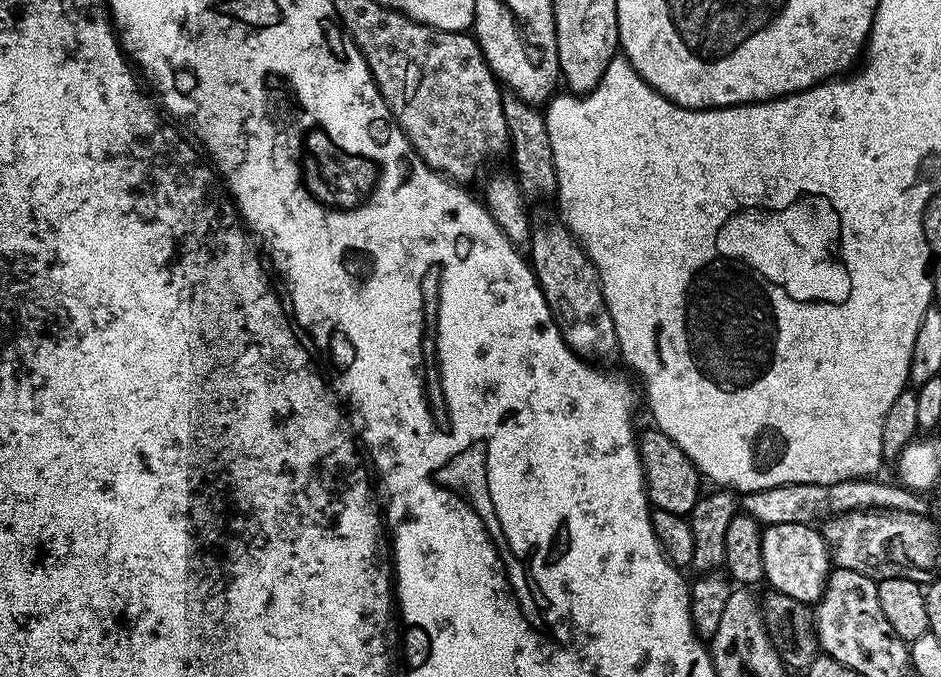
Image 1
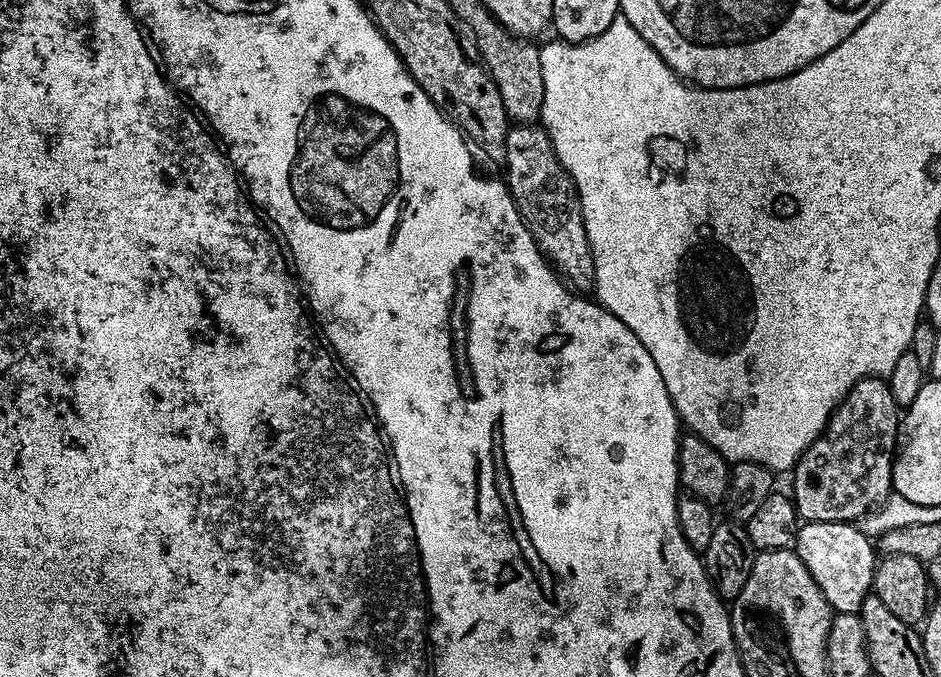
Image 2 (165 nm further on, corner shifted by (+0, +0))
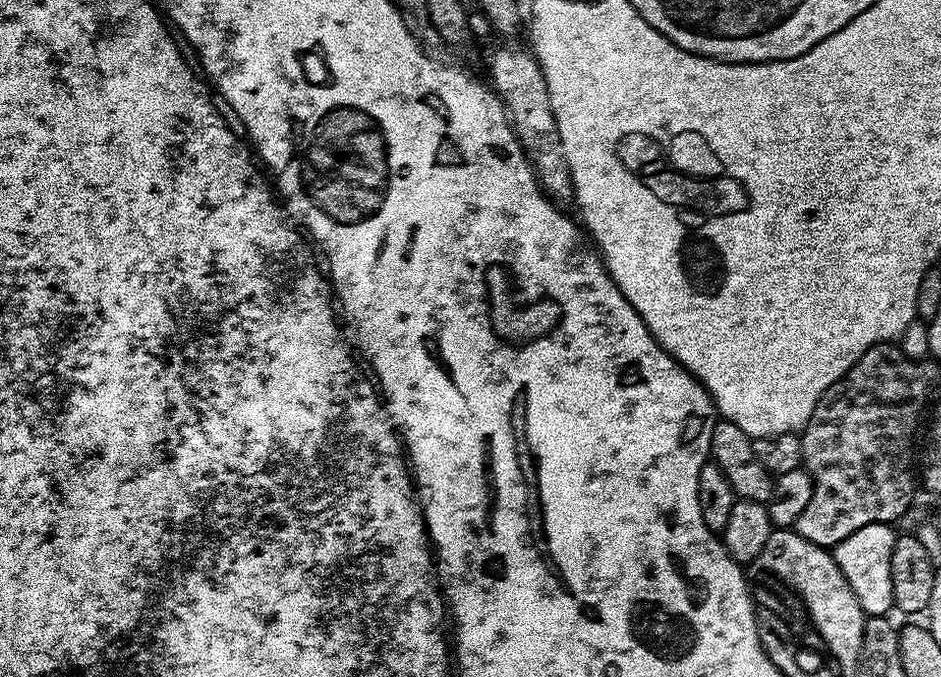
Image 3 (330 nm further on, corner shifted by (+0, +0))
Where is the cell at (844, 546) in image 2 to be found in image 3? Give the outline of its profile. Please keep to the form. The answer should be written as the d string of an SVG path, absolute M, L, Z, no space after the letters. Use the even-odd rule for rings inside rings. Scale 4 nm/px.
M892 524L862 526L862 530L854 530L850 538L842 538L842 542L831 549L832 557L838 562L838 570L842 570L846 582L850 582L850 590L854 590L868 616L887 617L894 608L894 582L890 578L890 558L898 535L894 529Z

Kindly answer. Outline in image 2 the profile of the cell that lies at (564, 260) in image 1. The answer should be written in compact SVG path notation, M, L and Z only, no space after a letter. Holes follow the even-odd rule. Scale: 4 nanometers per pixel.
M513 123L506 134L506 154L502 161L508 167L506 183L516 209L530 230L537 248L573 289L588 290L596 283L592 247L584 225L584 211L572 175L556 157L548 129L539 123Z

